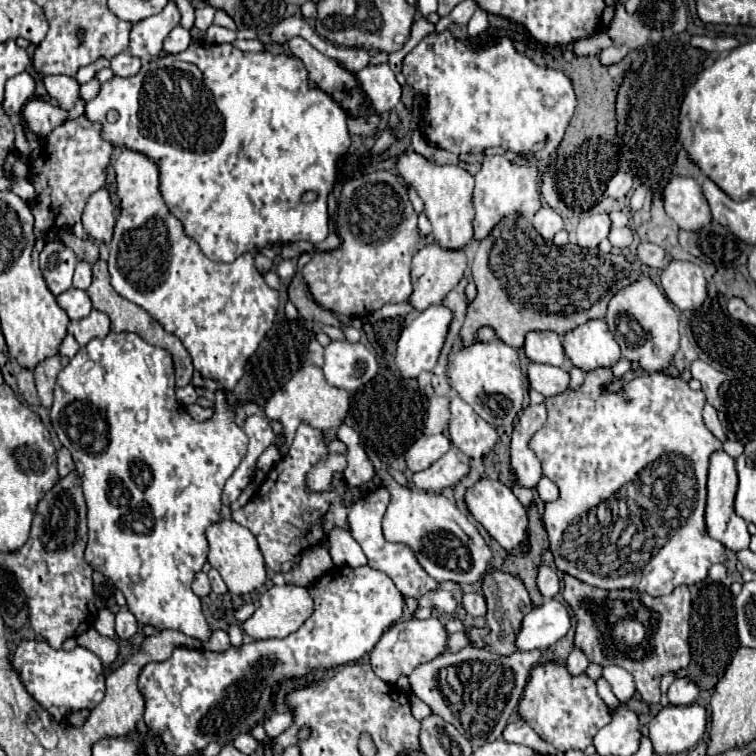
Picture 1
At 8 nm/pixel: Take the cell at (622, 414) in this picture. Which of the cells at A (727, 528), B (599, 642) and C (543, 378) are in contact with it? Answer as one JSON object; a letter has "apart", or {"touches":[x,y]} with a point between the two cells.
{"A":{"touches":[706,503]},"B":{"touches":[625,588]},"C":{"touches":[557,393]}}

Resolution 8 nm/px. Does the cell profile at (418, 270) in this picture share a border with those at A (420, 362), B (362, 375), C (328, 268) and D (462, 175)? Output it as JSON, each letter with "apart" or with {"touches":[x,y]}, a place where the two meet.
{"A":{"touches":[429,305]},"B":"apart","C":{"touches":[411,269]},"D":{"touches":[448,247]}}

